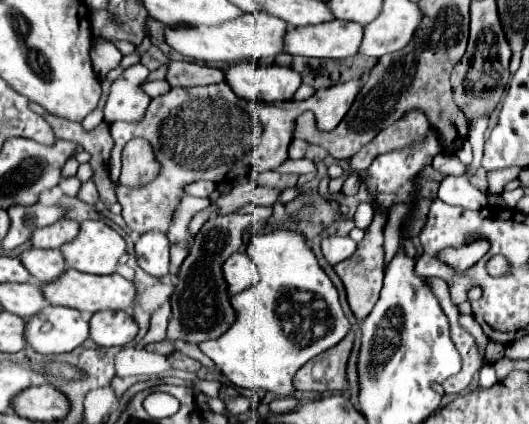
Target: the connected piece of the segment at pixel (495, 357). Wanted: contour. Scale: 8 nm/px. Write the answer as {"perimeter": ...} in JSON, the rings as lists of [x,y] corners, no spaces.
{"perimeter":[[[489,340],[488,347],[486,349],[486,357],[488,357],[488,360],[490,360],[490,362],[496,362],[500,360],[504,354],[505,345]]]}

